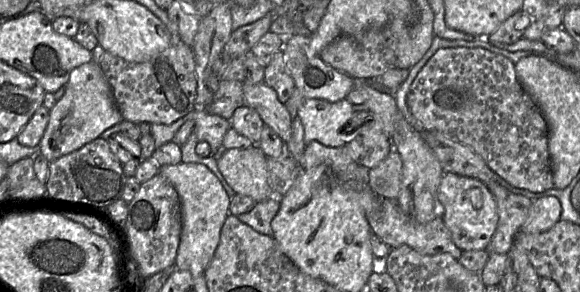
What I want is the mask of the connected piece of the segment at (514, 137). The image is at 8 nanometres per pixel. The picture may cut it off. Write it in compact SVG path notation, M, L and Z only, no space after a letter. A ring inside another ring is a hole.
M483 48L439 49L411 84L407 105L425 130L442 132L468 146L512 186L534 193L554 188L546 120L518 81L515 64L510 59Z

